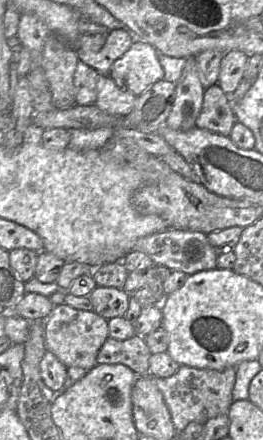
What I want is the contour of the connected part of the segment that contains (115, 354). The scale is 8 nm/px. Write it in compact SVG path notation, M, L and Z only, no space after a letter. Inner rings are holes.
M139 335L126 340L108 337L97 354L96 362L97 364L124 364L136 375L147 375L150 355L148 346Z

